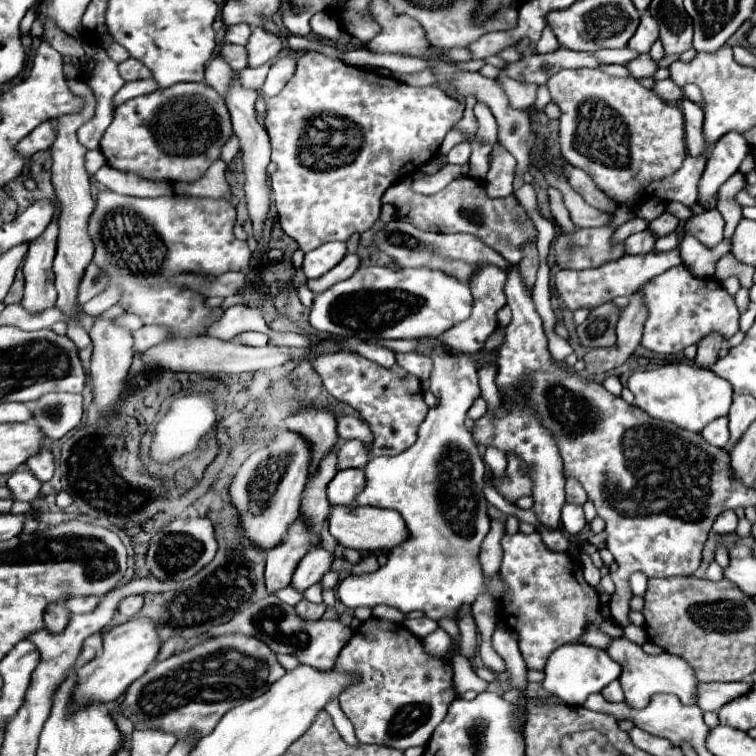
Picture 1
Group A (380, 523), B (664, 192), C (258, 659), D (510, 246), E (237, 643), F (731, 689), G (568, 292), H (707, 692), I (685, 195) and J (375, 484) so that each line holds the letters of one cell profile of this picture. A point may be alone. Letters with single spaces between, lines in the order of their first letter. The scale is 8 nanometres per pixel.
A
B I
C E
D
F H
G
J

